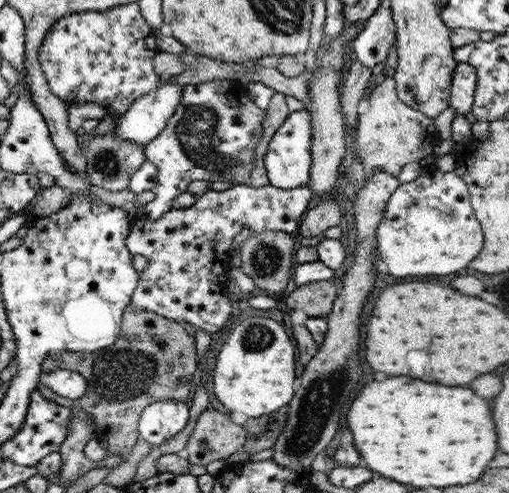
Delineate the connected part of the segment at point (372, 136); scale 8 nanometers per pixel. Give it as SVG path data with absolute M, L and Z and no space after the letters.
M386 72L384 78L372 89L369 107L358 116L357 121L355 141L358 143L365 177L371 176L375 170L383 170L398 177L403 165L419 162L427 155L433 154L433 149L441 140L433 118L401 101L393 74Z

